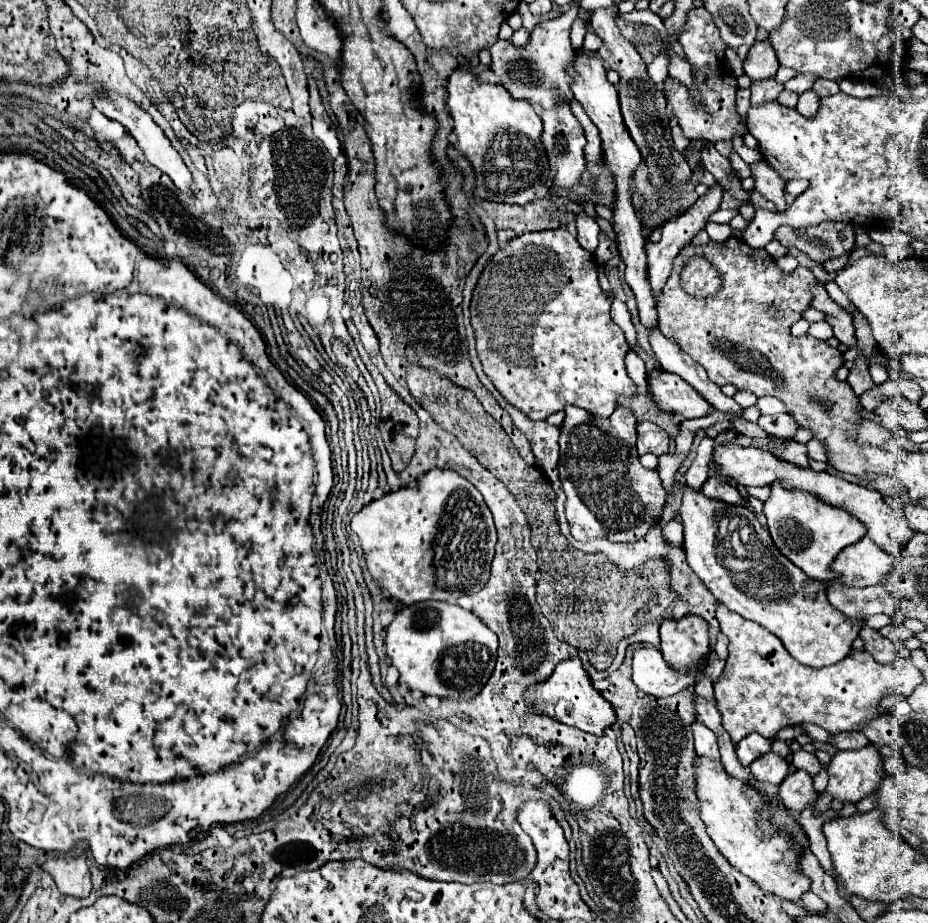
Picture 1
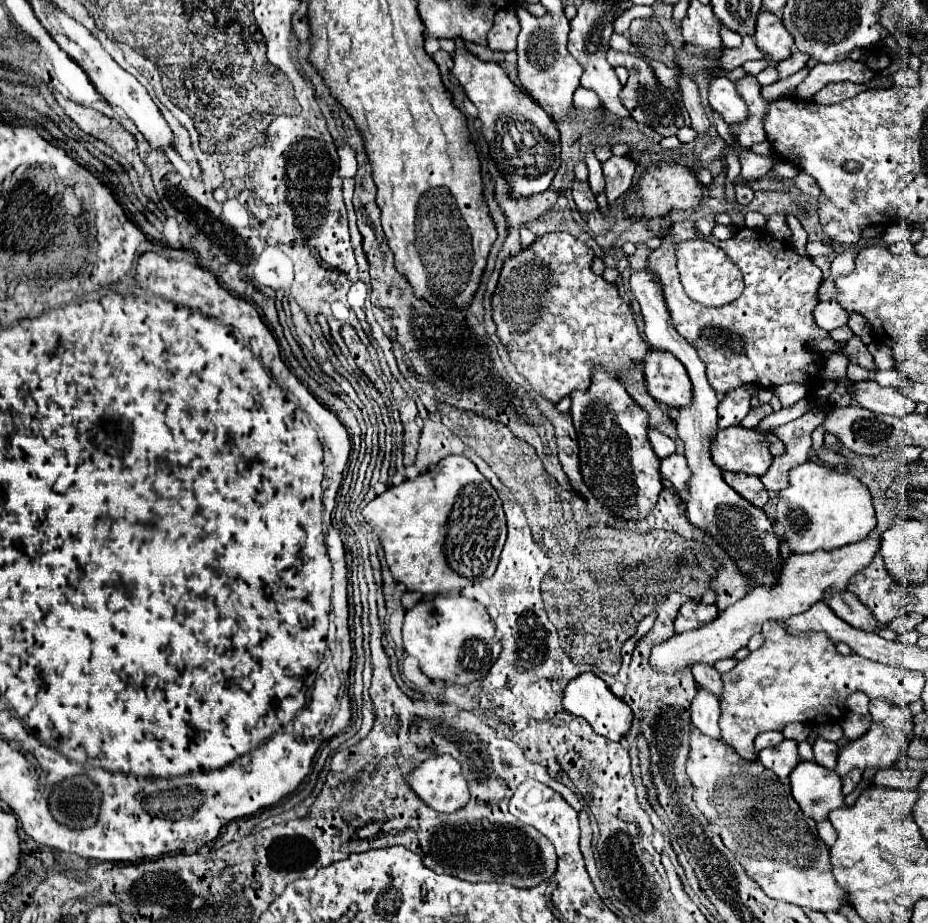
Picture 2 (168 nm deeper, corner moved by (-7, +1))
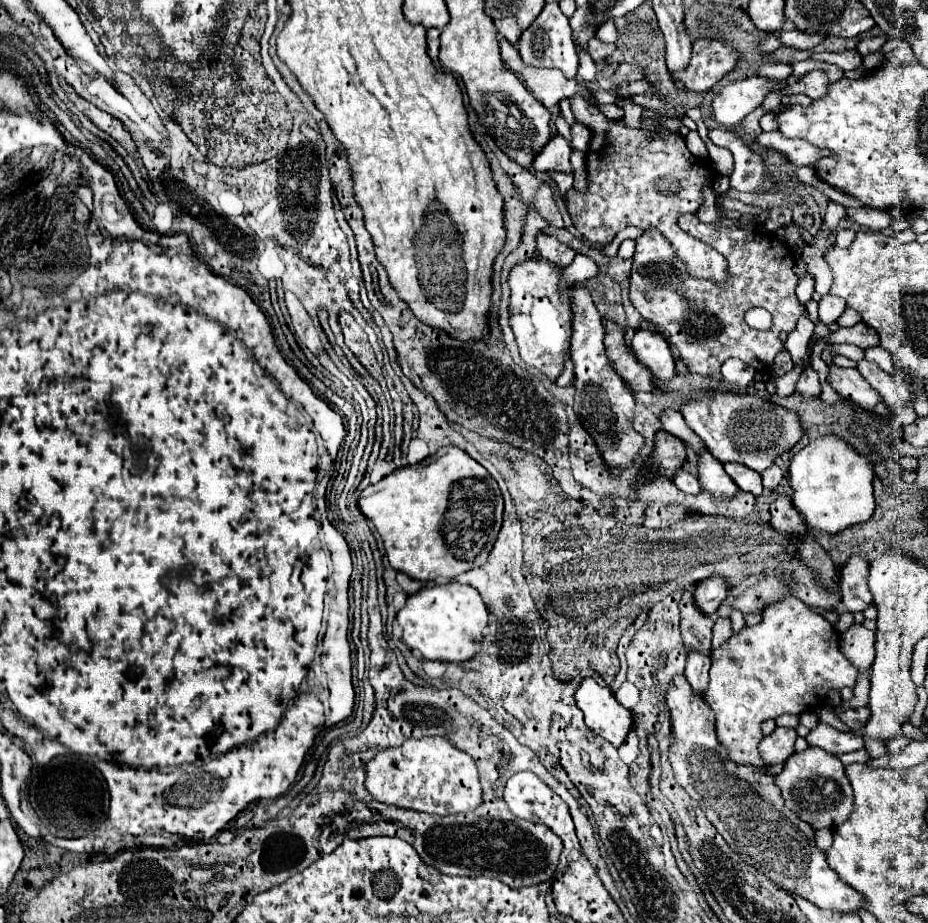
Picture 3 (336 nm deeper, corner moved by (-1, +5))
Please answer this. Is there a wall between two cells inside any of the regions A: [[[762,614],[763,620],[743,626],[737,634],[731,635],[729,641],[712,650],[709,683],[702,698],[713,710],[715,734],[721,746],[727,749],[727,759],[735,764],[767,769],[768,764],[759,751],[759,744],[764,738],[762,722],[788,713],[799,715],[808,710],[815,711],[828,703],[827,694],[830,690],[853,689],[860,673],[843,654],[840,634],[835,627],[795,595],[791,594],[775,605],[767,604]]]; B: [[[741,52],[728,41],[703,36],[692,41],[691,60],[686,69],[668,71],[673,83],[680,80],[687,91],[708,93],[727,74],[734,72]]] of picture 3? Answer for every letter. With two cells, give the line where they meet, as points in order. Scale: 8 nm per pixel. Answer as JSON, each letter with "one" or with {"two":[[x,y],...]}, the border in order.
{"A":"one","B":"one"}

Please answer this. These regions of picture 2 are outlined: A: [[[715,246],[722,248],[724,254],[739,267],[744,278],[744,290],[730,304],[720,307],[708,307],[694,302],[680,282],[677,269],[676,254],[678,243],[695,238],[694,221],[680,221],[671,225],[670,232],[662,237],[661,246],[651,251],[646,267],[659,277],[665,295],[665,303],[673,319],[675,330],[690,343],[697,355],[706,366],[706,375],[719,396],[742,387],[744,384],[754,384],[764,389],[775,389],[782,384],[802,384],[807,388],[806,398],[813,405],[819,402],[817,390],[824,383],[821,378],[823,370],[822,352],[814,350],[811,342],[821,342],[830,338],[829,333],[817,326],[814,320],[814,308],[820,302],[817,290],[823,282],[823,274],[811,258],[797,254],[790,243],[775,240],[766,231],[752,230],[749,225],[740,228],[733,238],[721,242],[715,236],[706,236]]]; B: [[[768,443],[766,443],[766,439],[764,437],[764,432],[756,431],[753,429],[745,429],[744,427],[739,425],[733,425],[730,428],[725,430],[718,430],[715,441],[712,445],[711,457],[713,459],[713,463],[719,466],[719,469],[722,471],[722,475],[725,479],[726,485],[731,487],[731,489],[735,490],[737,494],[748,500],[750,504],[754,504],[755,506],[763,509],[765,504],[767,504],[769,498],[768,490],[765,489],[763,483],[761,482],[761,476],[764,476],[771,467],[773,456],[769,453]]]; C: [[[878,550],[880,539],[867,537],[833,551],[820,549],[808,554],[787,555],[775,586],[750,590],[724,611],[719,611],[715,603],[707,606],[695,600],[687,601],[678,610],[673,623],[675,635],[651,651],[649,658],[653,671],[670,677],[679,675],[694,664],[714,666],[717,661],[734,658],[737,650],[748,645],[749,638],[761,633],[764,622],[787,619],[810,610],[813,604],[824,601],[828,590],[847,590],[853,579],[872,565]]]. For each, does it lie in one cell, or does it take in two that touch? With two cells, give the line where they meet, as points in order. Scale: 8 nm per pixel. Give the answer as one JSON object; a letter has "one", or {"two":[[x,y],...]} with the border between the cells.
{"A":"one","B":{"two":[[722,471],[737,471],[756,475],[759,478]]},"C":{"two":[[720,611],[707,624],[675,635]]}}

